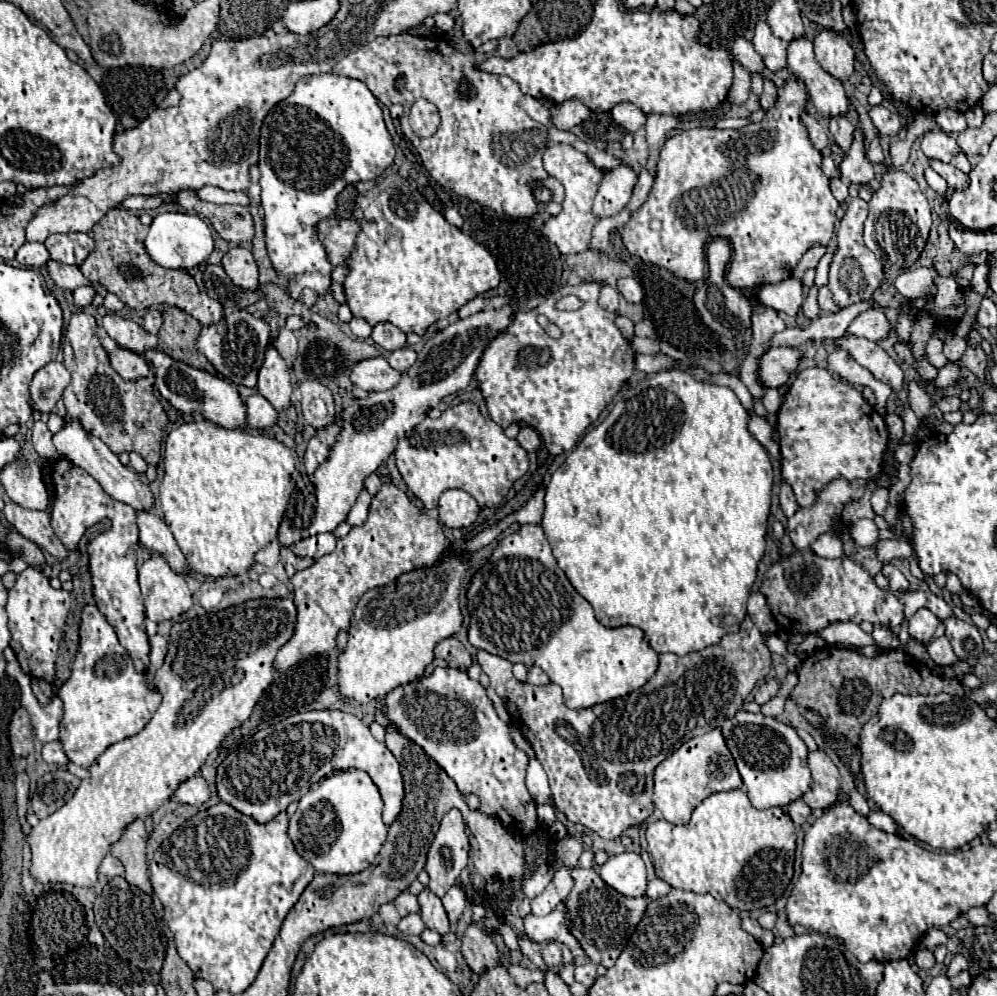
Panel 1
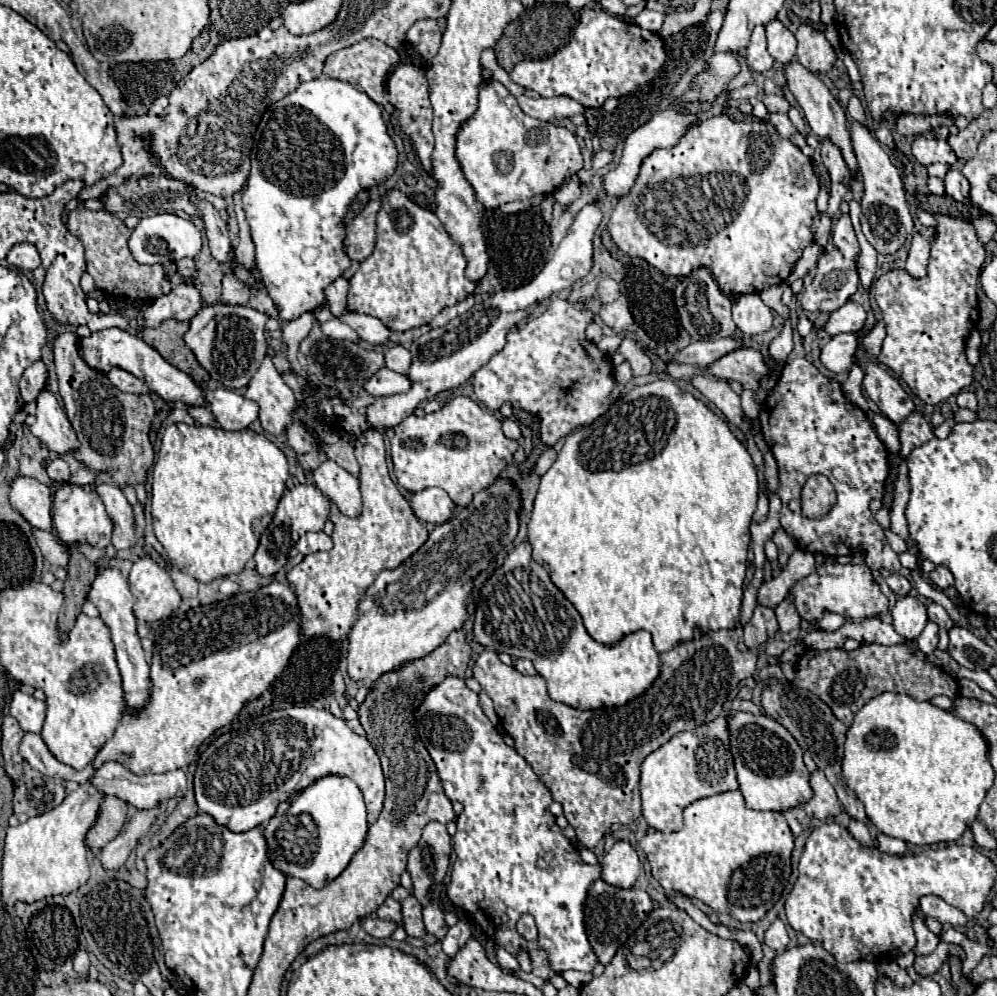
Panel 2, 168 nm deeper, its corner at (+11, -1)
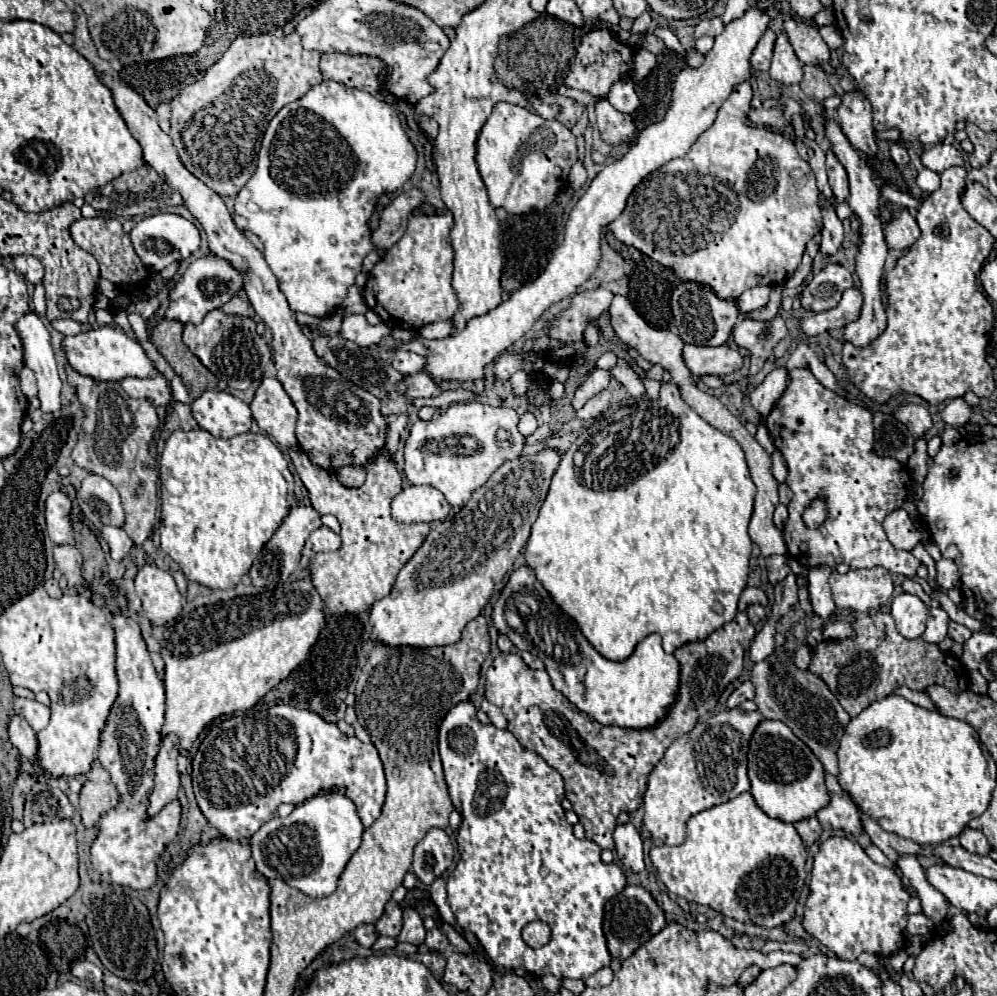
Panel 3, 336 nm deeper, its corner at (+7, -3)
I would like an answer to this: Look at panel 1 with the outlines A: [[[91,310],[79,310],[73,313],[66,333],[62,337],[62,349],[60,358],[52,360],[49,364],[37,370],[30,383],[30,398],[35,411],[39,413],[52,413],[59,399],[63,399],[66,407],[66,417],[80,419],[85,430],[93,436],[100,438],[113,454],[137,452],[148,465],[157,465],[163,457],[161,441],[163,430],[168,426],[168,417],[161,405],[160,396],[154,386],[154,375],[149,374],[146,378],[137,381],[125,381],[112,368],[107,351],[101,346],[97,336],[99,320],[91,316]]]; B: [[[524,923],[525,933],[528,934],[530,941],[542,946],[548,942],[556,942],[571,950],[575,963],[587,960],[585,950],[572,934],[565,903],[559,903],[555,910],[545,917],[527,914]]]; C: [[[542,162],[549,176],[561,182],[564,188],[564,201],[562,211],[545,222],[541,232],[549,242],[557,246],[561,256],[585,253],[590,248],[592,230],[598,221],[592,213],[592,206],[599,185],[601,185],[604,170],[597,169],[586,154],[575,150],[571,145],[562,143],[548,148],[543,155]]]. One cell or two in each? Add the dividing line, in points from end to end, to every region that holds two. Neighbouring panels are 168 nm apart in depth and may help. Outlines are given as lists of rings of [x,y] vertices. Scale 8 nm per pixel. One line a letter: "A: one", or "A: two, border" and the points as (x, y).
A: two, border (60, 357), (64, 367), (70, 374), (70, 380), (62, 391), (62, 397)
B: one
C: one

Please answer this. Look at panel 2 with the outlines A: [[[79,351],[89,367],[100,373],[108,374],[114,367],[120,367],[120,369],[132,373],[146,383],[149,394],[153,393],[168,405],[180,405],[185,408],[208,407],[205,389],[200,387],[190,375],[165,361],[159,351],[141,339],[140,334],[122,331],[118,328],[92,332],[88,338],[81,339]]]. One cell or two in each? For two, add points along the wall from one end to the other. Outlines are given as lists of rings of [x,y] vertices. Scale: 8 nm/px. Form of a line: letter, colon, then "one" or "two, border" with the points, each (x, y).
A: one

